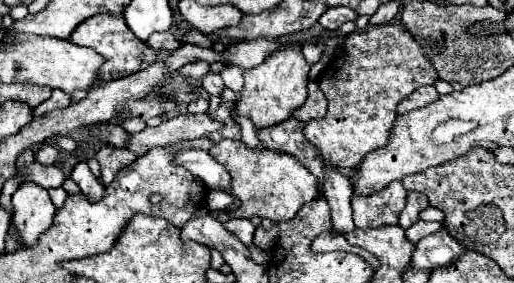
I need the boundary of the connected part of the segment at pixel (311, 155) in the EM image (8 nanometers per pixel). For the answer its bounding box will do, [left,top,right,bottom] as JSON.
[257,118,325,198]

